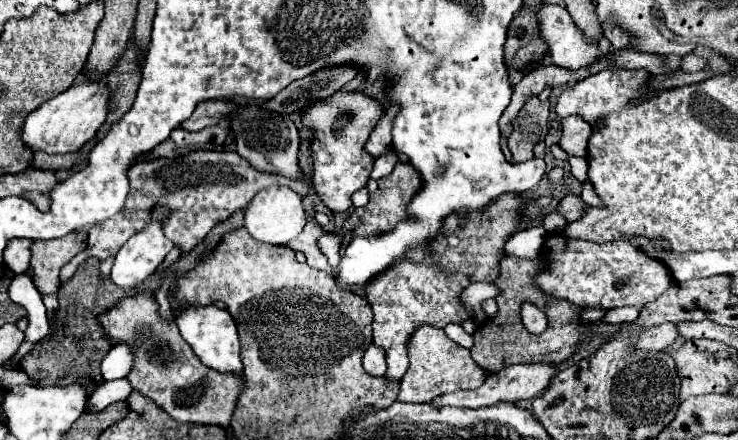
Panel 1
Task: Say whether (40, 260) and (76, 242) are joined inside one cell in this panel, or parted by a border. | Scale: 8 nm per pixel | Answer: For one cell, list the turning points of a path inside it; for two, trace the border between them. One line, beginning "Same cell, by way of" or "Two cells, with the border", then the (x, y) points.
Same cell, by way of (58, 257)

